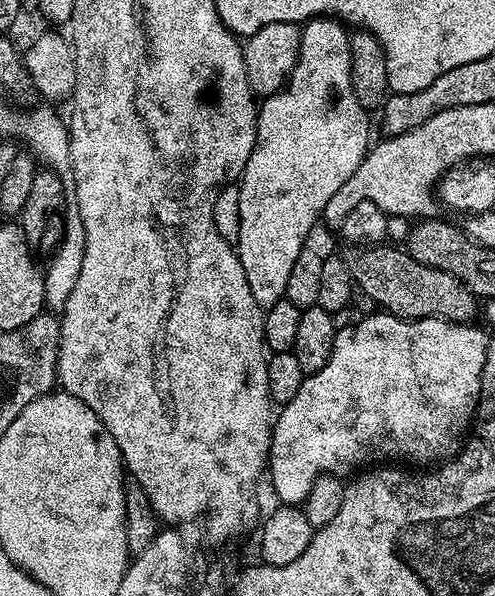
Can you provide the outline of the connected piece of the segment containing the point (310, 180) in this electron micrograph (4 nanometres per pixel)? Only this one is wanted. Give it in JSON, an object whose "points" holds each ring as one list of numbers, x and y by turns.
{"points":[[318,17,309,20,308,23,301,27,301,44,299,45,299,57,297,64,293,66,293,72,284,87,277,92,276,95,268,95,260,100,257,108,257,136,255,137,255,145,251,149,251,157,247,157,247,165,239,180,239,237,235,244,235,250,239,261,243,265,243,274,247,276,247,285,251,285,251,297,255,297,255,301,262,309,275,305,278,301,285,298,285,290,287,289,287,273,295,265,295,260,299,258,299,253,307,246,309,234,313,231,313,226,319,223,324,216,327,201,331,201,331,197,343,185,343,181,347,181,347,177,351,177,351,173,355,173,355,169,359,169,359,165,364,161,365,154,368,153,371,146,371,138,369,139,369,117,370,112,356,99,351,81,351,49,349,48,350,32,347,30,346,24,339,19,332,17]]}

